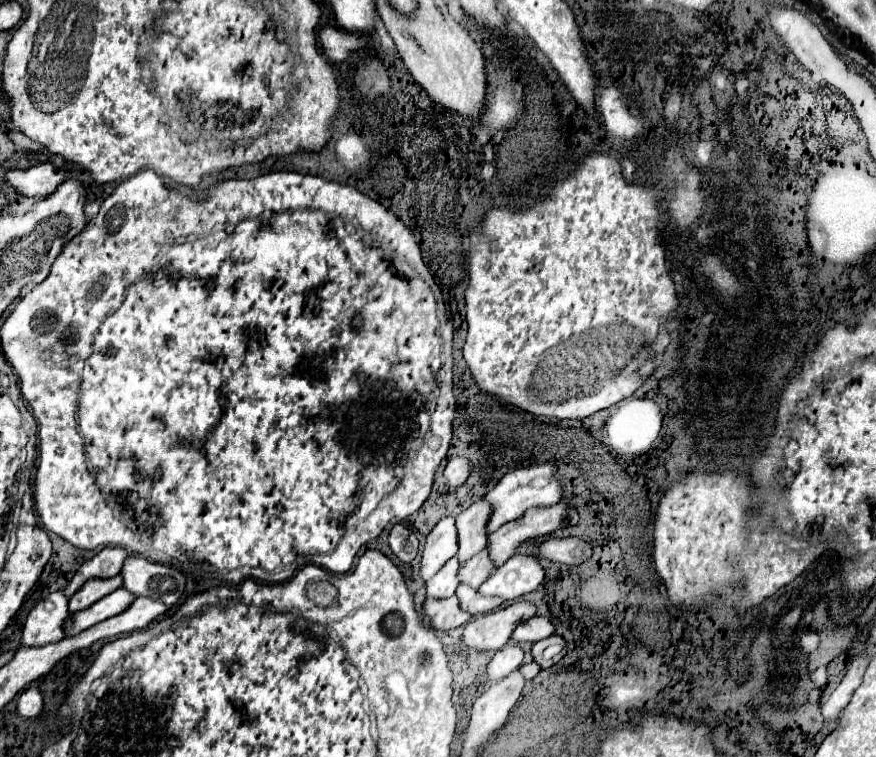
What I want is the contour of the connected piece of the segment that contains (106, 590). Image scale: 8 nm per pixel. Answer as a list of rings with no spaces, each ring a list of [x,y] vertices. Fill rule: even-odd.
[[[121,576],[107,578],[107,580],[85,582],[85,586],[75,596],[71,596],[71,600],[69,600],[69,612],[79,612],[79,610],[85,610],[87,606],[93,606],[97,600],[101,600],[103,596],[111,594],[113,590],[117,590],[121,586],[123,586]]]

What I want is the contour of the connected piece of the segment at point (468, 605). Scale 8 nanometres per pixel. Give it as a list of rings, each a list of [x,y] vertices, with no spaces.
[[[461,584],[457,588],[457,596],[459,596],[459,602],[461,602],[461,608],[467,610],[469,614],[485,614],[485,612],[491,612],[495,608],[499,608],[501,604],[505,604],[503,598],[493,598],[493,596],[481,596],[475,588],[467,586],[467,584]]]

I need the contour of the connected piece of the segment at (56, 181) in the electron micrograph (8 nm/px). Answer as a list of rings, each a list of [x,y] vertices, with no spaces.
[[[35,164],[25,170],[11,168],[3,174],[7,186],[11,186],[17,194],[27,198],[43,198],[49,196],[69,174],[65,170],[55,168],[53,164]]]

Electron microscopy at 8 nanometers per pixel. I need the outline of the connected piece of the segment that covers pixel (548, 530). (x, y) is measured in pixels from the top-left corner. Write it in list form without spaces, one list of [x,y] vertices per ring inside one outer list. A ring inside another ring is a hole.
[[[565,502],[541,508],[529,508],[519,520],[503,524],[497,532],[489,536],[489,556],[491,560],[501,566],[509,558],[513,558],[521,546],[529,544],[535,538],[551,536],[557,530],[569,526],[569,510],[571,506]]]

